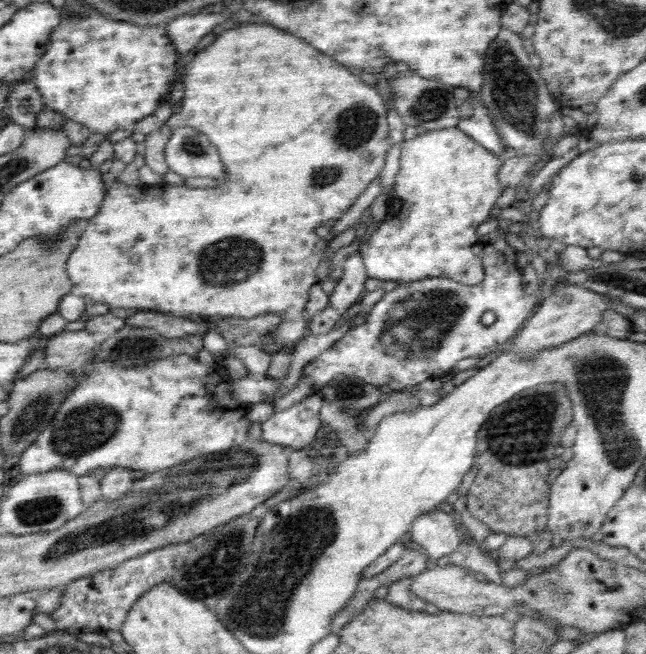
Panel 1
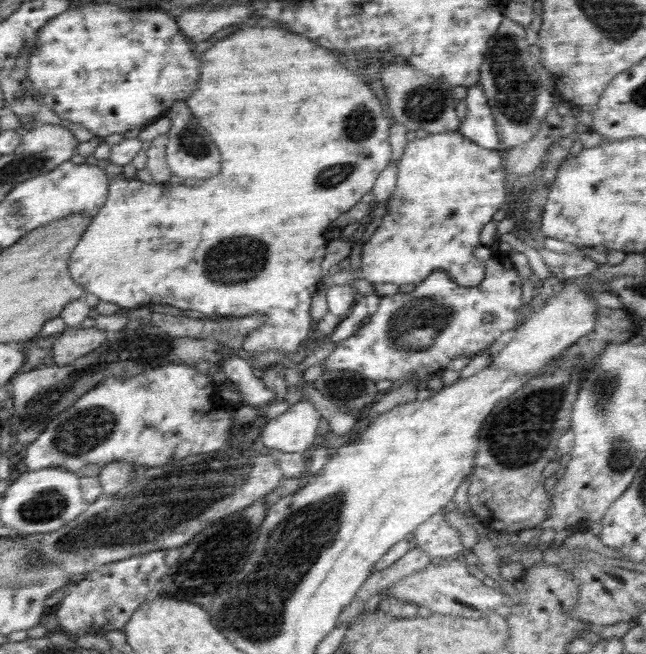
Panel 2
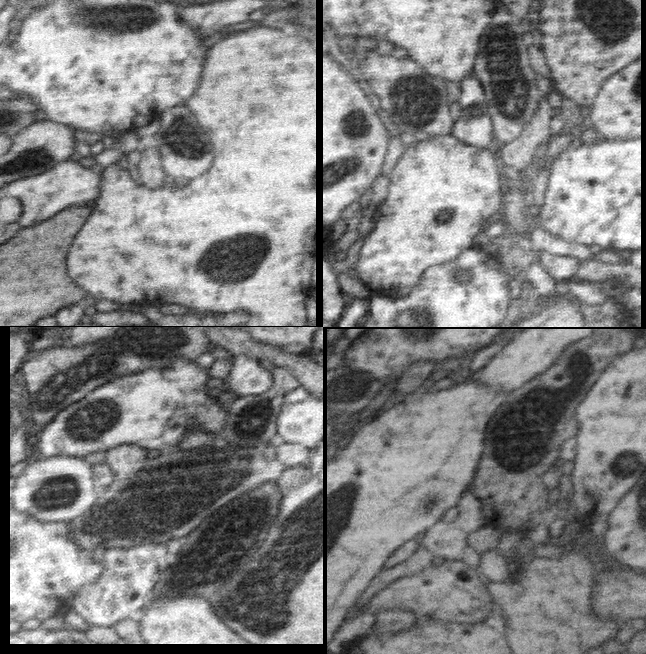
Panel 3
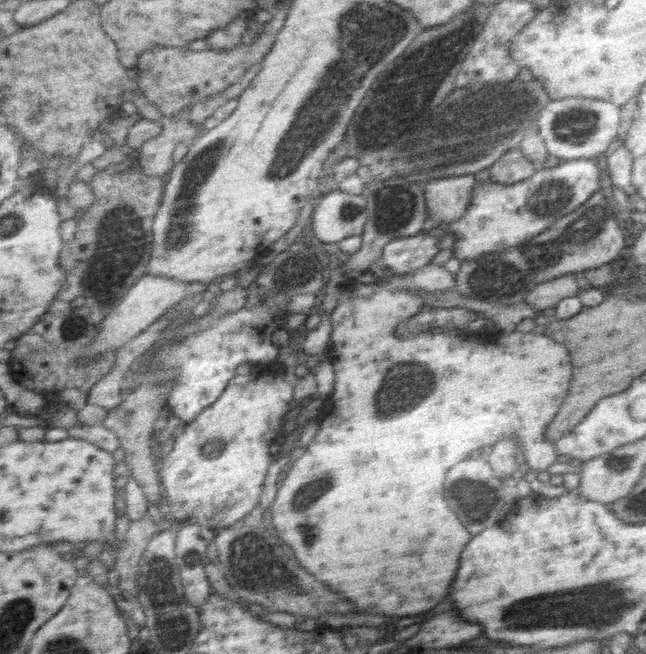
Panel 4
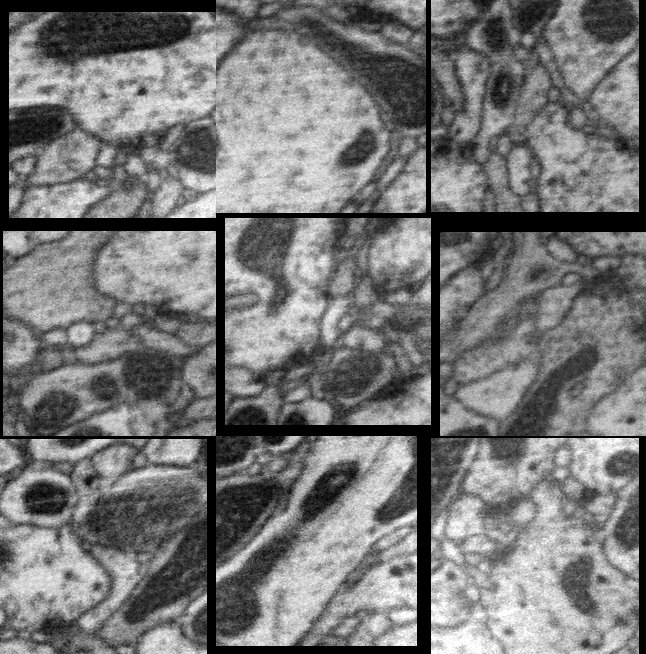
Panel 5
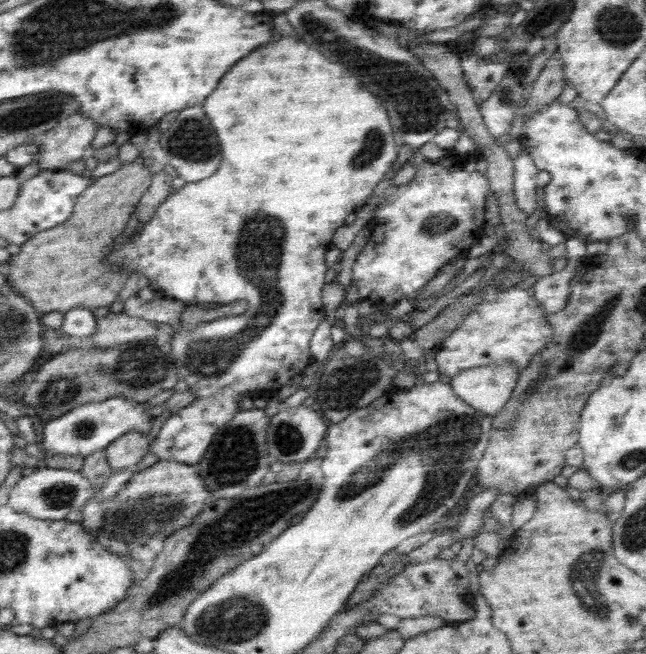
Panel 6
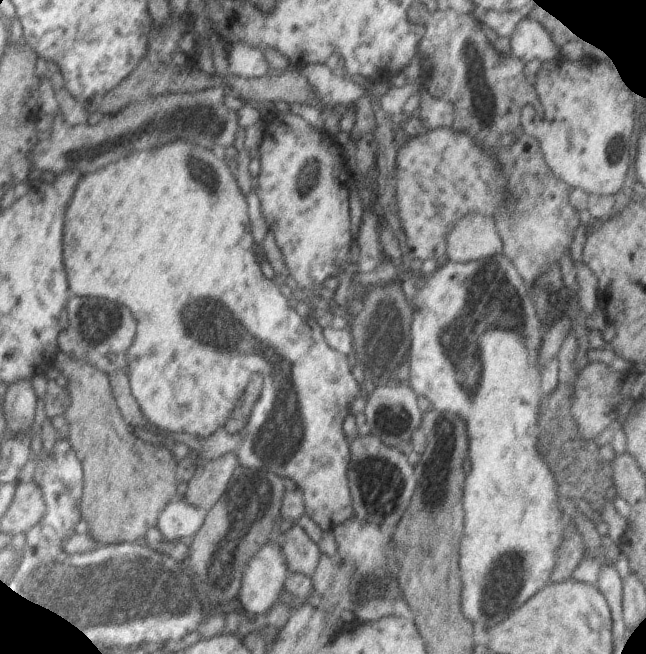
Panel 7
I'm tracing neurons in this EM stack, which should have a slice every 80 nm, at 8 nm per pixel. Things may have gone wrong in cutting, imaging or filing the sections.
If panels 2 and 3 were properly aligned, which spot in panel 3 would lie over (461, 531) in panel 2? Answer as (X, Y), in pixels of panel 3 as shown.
(465, 533)

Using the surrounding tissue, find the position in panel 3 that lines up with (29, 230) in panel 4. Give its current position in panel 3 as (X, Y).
(608, 458)

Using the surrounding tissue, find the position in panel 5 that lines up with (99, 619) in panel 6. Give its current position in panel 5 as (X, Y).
(90, 621)

